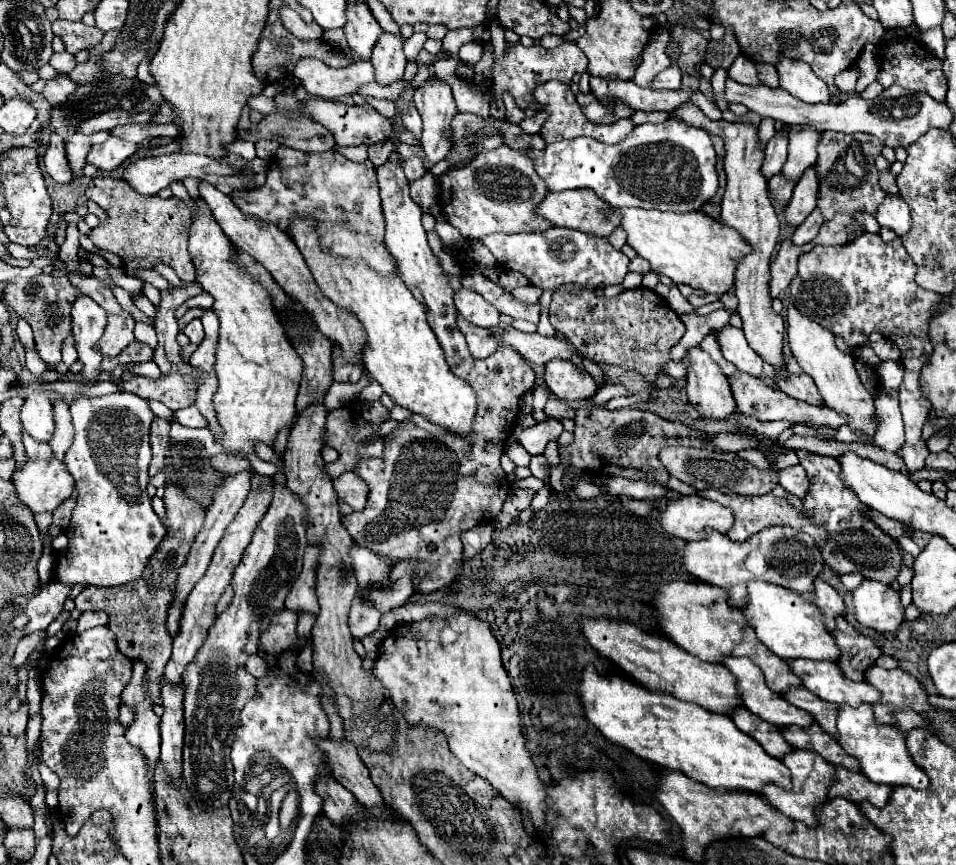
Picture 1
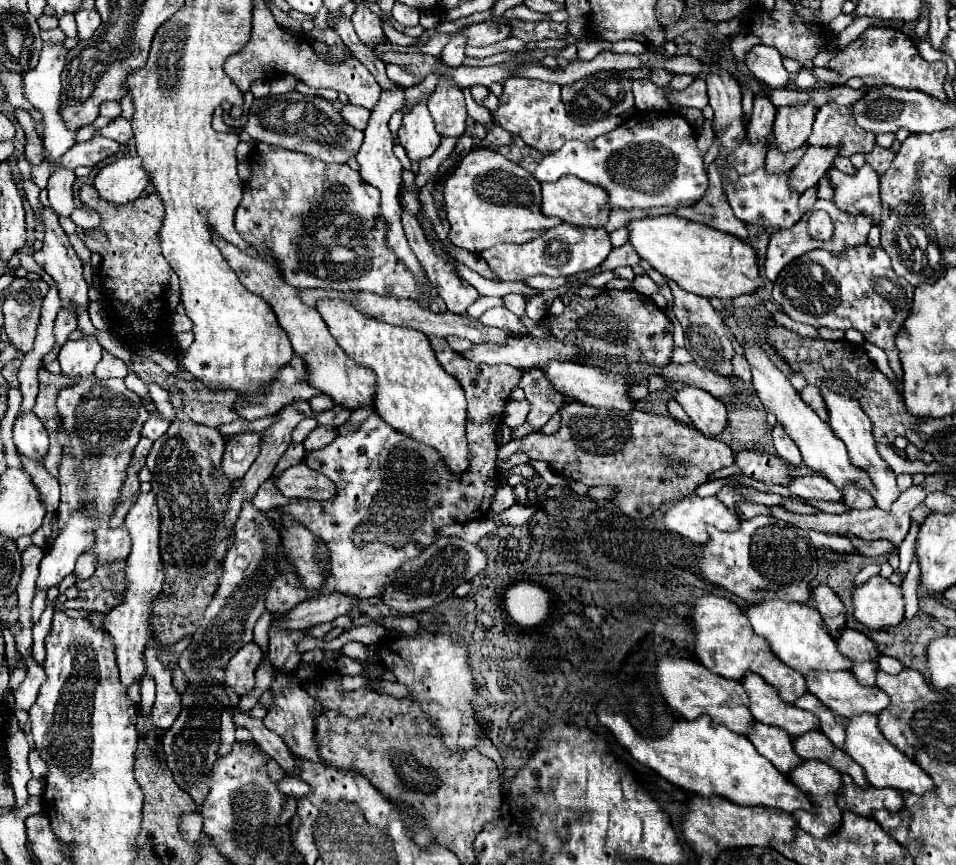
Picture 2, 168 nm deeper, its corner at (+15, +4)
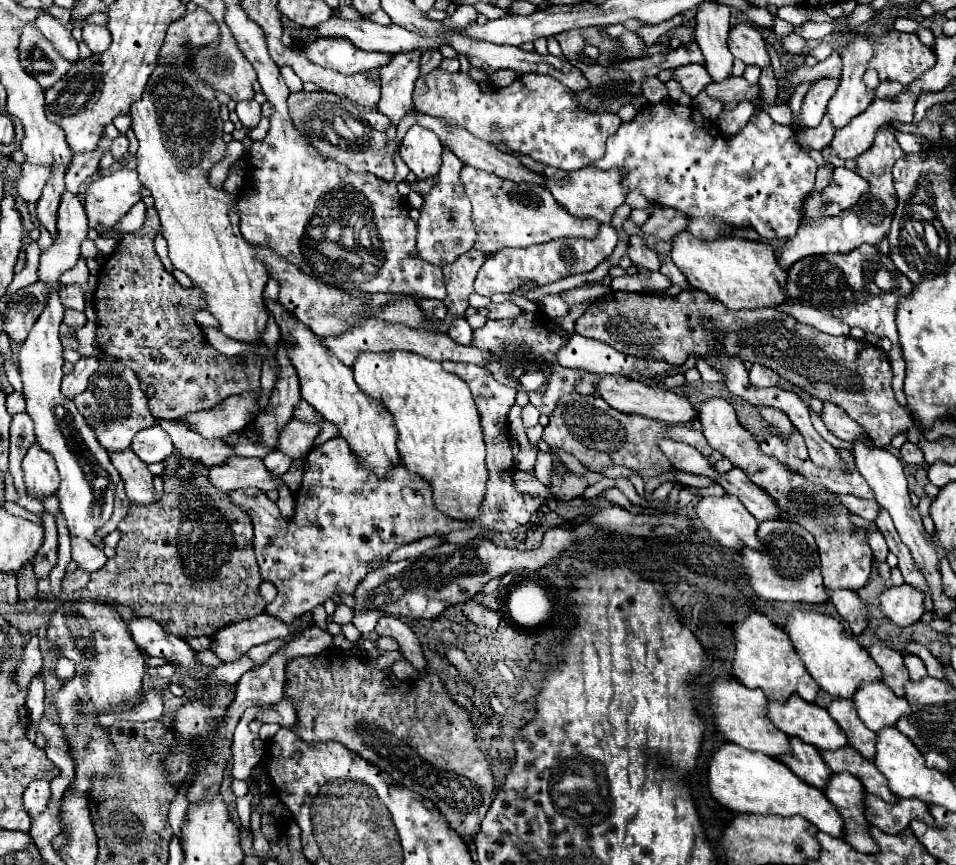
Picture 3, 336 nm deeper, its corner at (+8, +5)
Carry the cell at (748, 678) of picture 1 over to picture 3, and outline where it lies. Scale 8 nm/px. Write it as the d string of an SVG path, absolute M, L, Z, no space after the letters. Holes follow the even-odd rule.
M796 694L784 702L768 698L768 718L778 730L800 738L806 744L818 746L820 750L834 750L846 744L844 732L840 732L826 708L804 702Z

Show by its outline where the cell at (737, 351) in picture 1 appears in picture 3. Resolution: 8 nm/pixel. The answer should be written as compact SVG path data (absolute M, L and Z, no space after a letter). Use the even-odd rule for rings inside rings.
M754 364L754 366L750 368L750 380L752 380L752 384L756 384L756 386L776 386L778 374L772 372L770 368L762 366L762 364Z

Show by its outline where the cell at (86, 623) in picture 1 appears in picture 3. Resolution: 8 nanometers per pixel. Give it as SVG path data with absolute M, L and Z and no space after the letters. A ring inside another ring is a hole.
M172 452L164 460L164 466L162 500L158 504L148 504L148 508L130 508L130 514L118 524L124 538L116 546L116 556L90 574L86 590L102 602L128 606L136 616L154 618L164 632L178 638L214 636L228 622L240 622L262 614L266 604L258 592L262 578L252 550L254 534L248 512L232 502L230 492L224 494L210 482L210 466L184 458L178 452Z

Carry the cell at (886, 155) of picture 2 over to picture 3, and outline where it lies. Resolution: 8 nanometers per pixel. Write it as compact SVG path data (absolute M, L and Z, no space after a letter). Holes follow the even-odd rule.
M880 128L876 132L872 146L864 154L860 154L860 158L856 158L858 174L870 180L870 192L860 196L856 206L848 208L848 212L842 212L840 216L820 216L808 224L802 224L798 228L798 234L782 246L780 256L778 256L780 268L788 270L794 262L798 262L800 258L812 256L812 254L846 254L864 242L874 244L874 246L880 244L880 240L888 234L888 228L894 216L894 208L896 208L896 192L892 186L892 166L902 156L904 152L898 146L894 134L886 128Z

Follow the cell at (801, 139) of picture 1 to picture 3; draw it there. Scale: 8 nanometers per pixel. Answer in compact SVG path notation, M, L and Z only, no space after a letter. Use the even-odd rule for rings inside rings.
M818 80L816 84L810 86L810 90L804 96L802 108L798 112L798 120L800 120L800 128L812 128L818 126L822 116L824 116L824 108L828 104L828 100L832 98L832 92L836 92L836 84L838 80Z

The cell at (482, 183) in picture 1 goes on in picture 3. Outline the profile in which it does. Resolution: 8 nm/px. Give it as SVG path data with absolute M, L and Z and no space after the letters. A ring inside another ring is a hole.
M468 164L460 172L460 182L464 186L464 194L472 202L472 224L476 230L474 250L496 252L506 246L528 248L562 236L588 238L598 232L596 220L580 220L570 216L564 208L558 208L554 196L542 184L512 182Z

